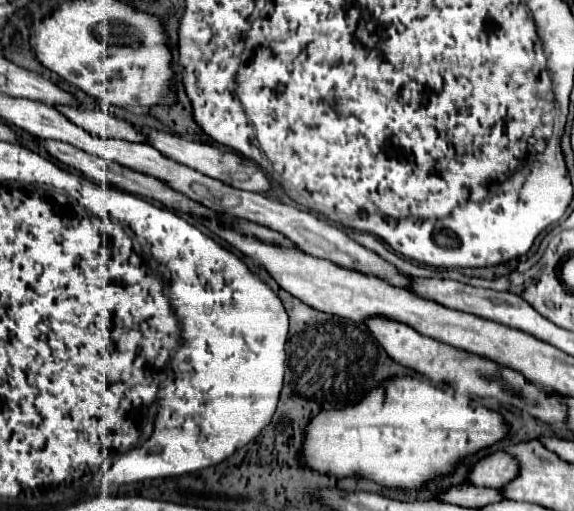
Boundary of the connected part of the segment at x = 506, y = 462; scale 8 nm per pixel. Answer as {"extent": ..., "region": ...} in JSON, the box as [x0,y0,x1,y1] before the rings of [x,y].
{"extent":[469,452,519,488],"region":[[[495,452],[491,456],[485,456],[473,466],[473,472],[469,474],[469,482],[475,486],[491,486],[491,488],[503,488],[505,484],[511,484],[519,472],[517,460],[509,456],[507,452]]]}

